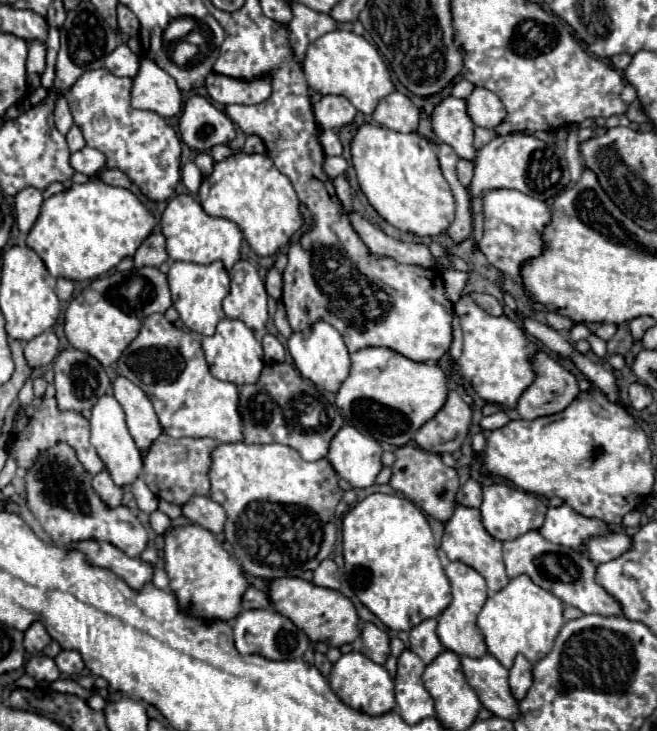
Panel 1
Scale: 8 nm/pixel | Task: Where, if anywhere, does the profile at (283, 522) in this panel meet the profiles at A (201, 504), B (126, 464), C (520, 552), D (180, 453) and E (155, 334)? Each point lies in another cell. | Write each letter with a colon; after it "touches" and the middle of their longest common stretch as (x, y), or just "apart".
A: touches (222, 508)
B: apart
C: apart
D: touches (209, 468)
E: touches (229, 442)

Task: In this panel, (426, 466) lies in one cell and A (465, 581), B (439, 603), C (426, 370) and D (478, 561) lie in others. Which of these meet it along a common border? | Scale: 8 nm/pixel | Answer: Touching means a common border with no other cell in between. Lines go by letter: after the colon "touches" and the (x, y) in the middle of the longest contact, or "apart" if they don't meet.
A: apart
B: touches (413, 502)
C: touches (402, 445)
D: touches (452, 513)

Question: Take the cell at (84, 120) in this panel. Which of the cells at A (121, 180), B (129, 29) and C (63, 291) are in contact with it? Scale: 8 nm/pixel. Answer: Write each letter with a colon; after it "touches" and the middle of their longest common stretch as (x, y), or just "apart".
A: touches (124, 174)
B: apart
C: apart

